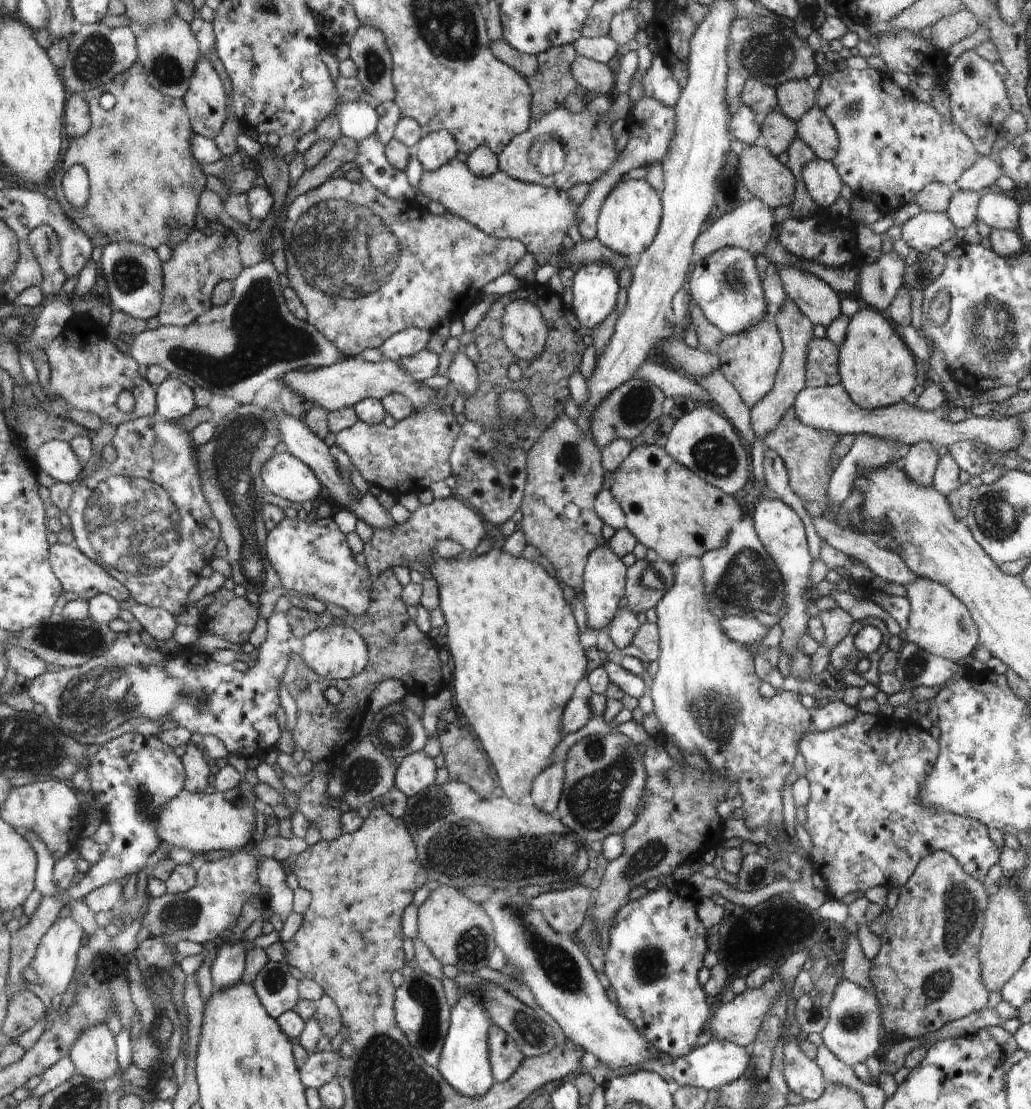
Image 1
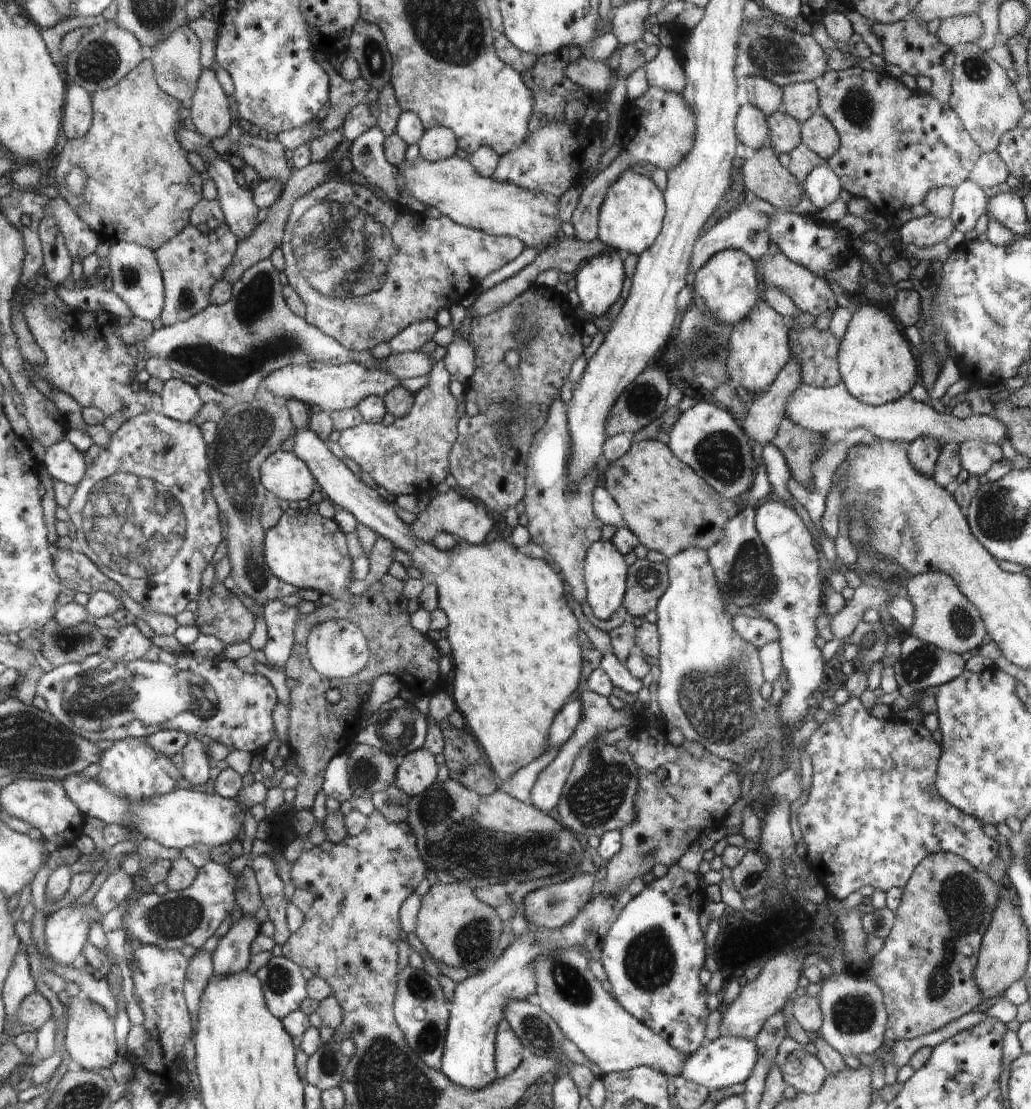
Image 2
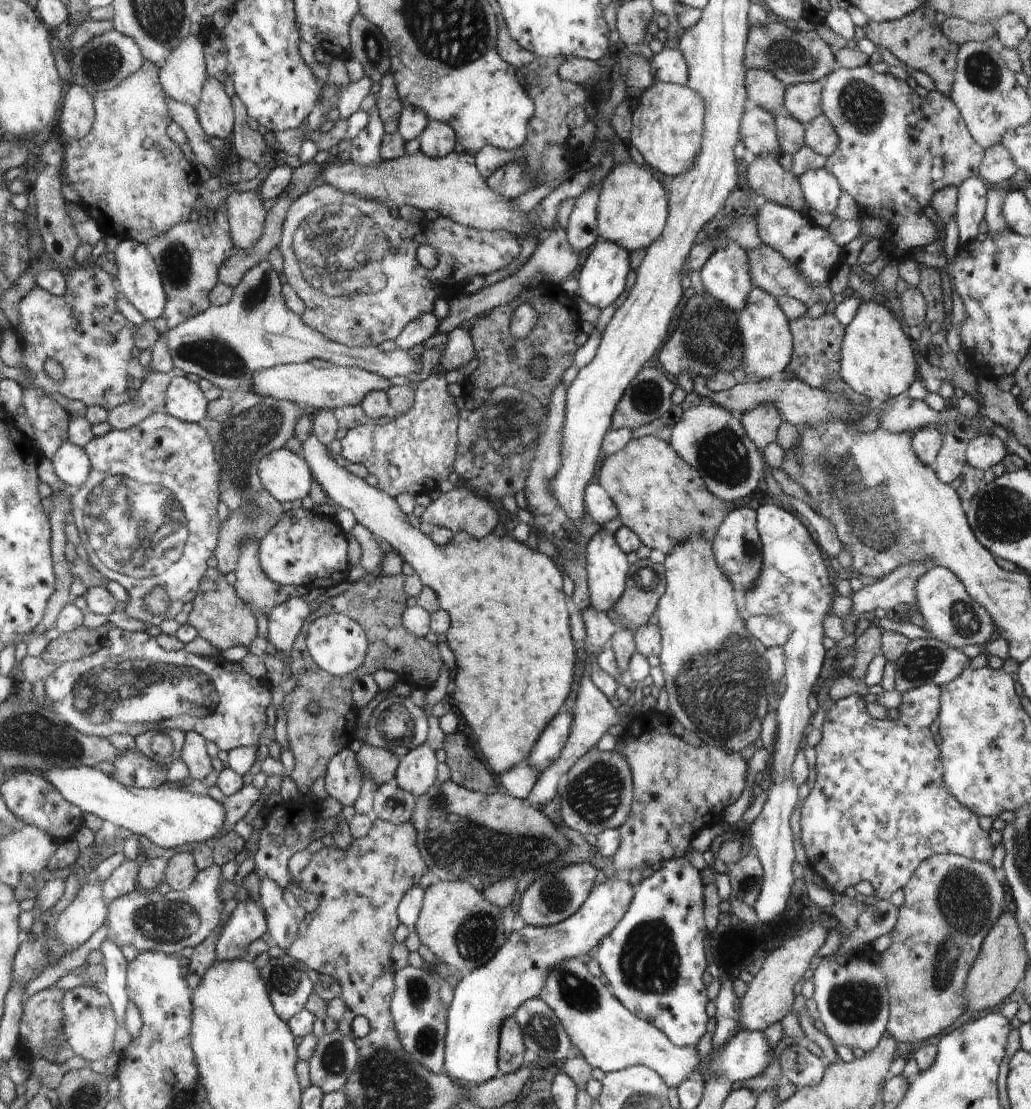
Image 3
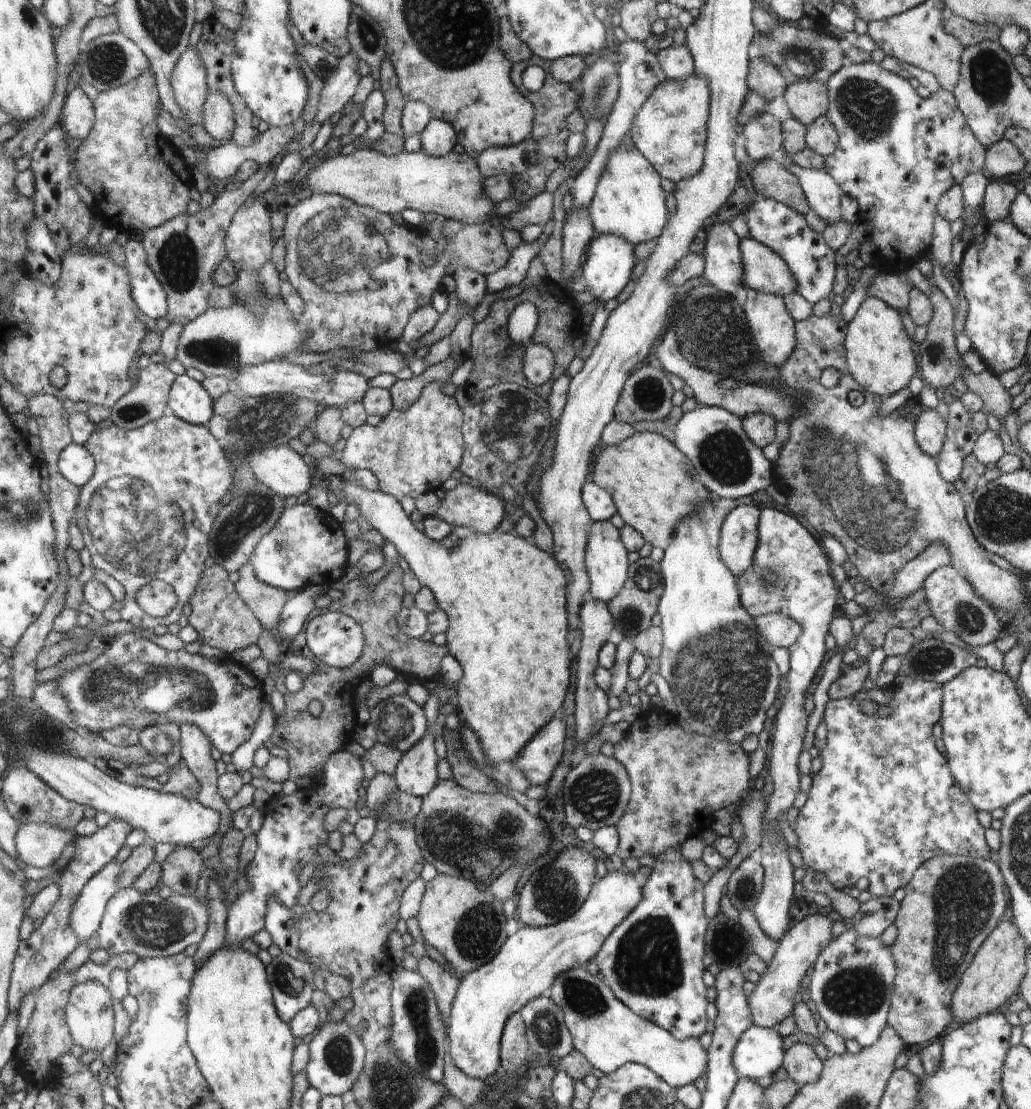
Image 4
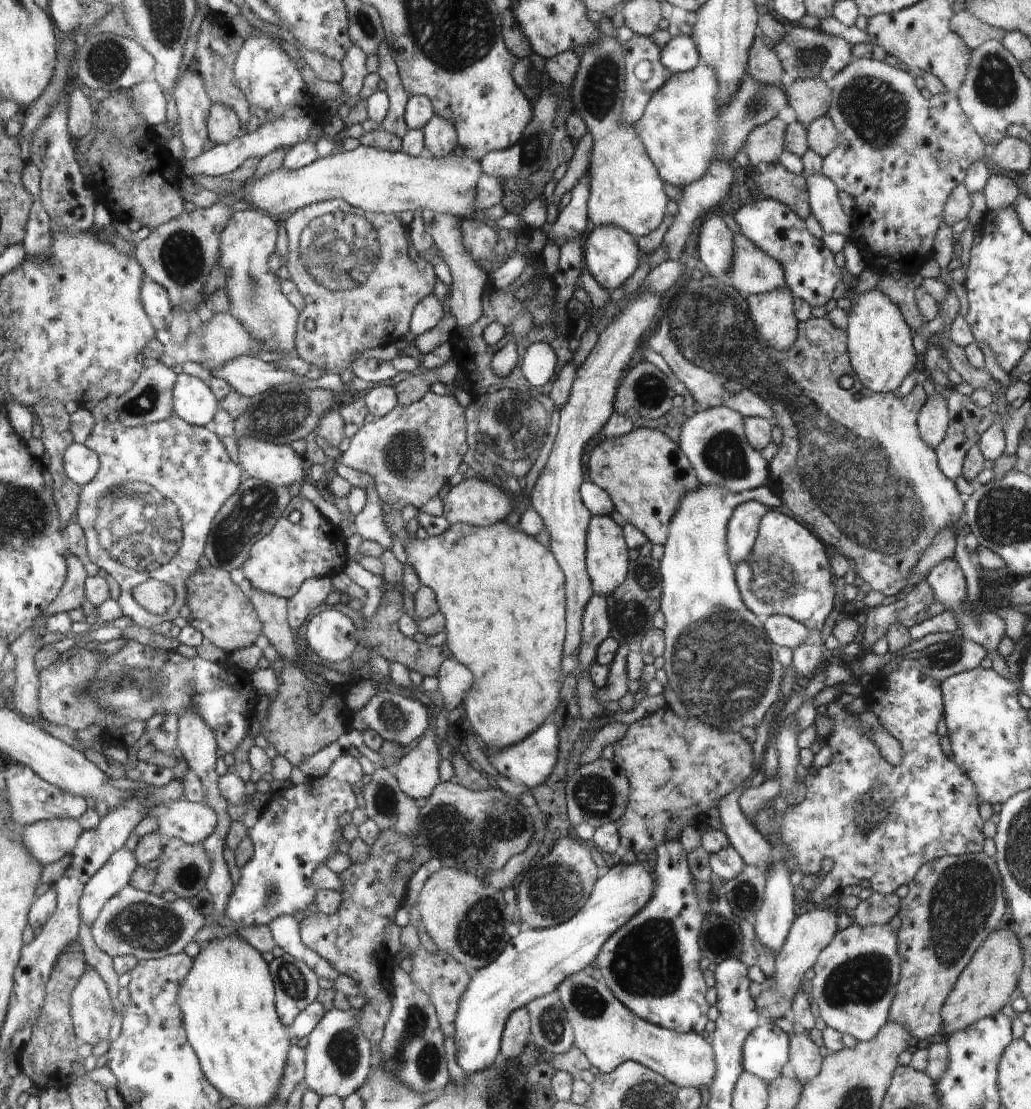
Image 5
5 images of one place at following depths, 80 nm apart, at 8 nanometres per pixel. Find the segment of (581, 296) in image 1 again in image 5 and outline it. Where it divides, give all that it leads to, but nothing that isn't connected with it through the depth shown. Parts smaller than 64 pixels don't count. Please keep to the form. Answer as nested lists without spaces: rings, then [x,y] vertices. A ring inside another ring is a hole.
[[[616,225],[591,226],[583,240],[584,264],[608,292],[622,286],[634,274],[638,268],[638,252],[640,249],[632,235]]]

